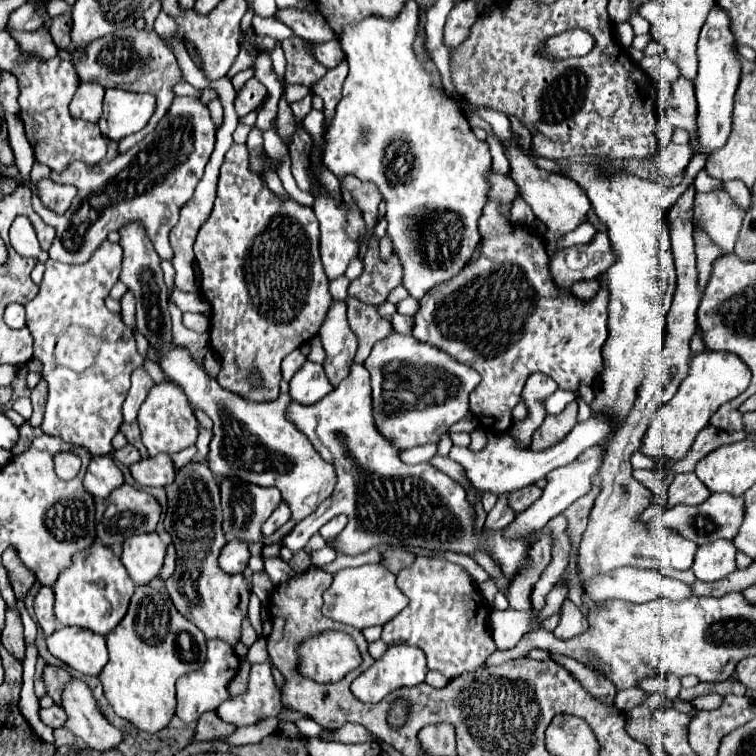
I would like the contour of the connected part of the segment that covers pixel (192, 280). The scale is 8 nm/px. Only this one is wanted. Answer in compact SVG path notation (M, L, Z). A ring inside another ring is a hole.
M227 101L227 103L221 103L223 109L225 109L225 117L223 117L223 125L219 127L217 131L217 143L215 143L215 151L205 167L205 175L203 179L199 181L199 185L195 187L195 193L193 197L181 207L181 213L179 213L179 221L177 225L171 229L171 247L175 251L175 257L173 257L173 267L177 271L175 275L175 287L179 287L181 291L187 291L187 293L197 293L199 291L199 285L197 285L197 277L195 277L195 267L193 267L193 241L197 237L197 231L201 229L201 225L209 219L211 215L211 207L213 207L213 201L215 201L215 191L217 191L217 181L219 181L219 167L223 163L223 157L225 153L229 151L229 147L233 145L233 131L239 123L239 115L235 115L235 109L233 109L233 101Z

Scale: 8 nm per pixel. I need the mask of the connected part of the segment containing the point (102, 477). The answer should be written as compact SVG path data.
M99 455L91 459L83 485L95 499L105 499L113 489L123 485L123 473L115 465L113 457Z

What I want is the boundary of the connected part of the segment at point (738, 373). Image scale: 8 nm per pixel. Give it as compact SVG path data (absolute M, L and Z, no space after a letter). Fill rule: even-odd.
M703 351L691 355L691 369L687 379L679 385L677 395L663 407L659 407L651 419L651 425L643 437L641 453L659 461L661 455L671 461L681 461L691 449L697 433L707 427L711 415L727 401L739 397L751 381L751 371L737 355L731 353L713 353Z

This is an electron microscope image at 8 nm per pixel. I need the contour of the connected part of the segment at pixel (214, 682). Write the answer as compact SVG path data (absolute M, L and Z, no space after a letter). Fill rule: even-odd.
M211 639L207 641L207 657L199 671L185 673L177 681L177 711L175 715L183 723L199 721L199 717L207 711L215 711L225 699L229 699L229 683L239 671L239 657L235 655L233 647L227 647L223 639Z

